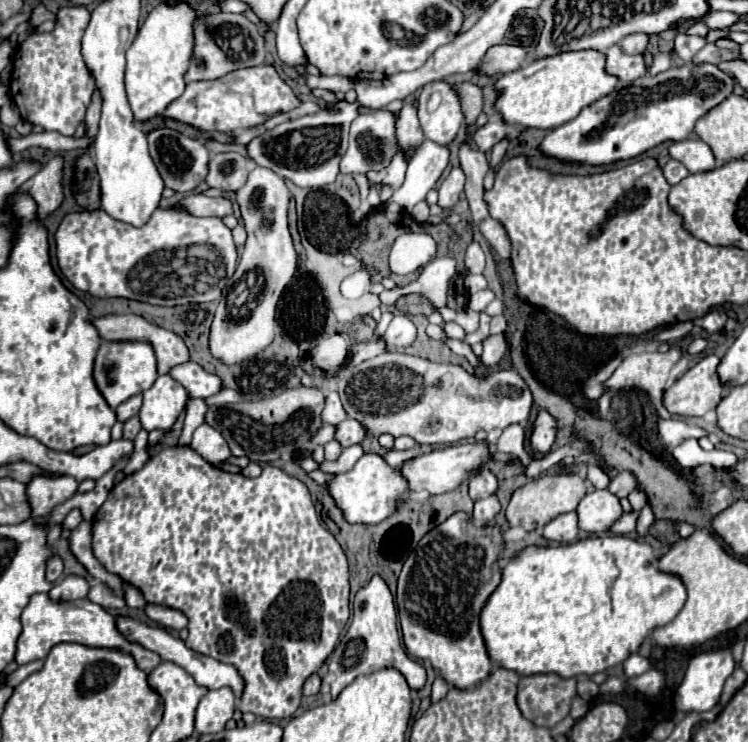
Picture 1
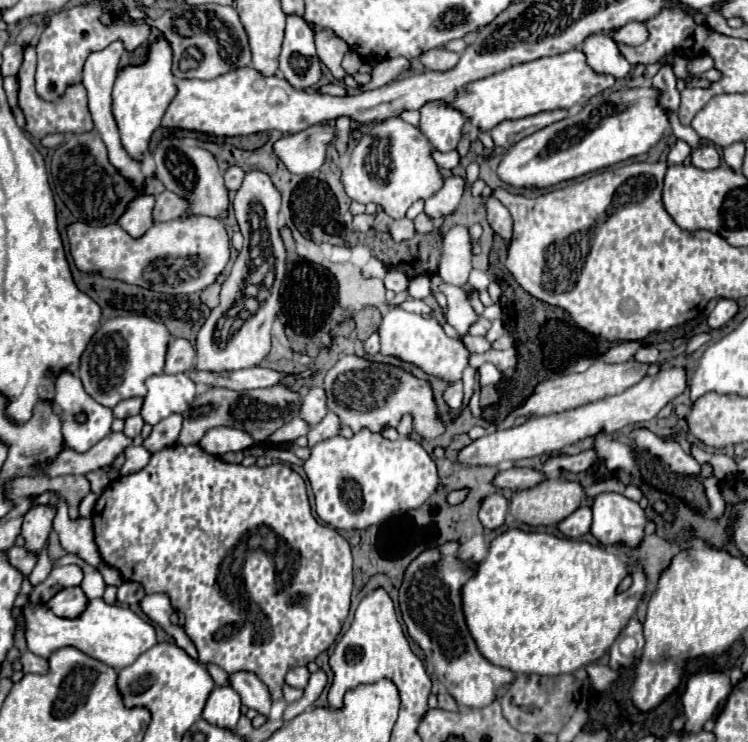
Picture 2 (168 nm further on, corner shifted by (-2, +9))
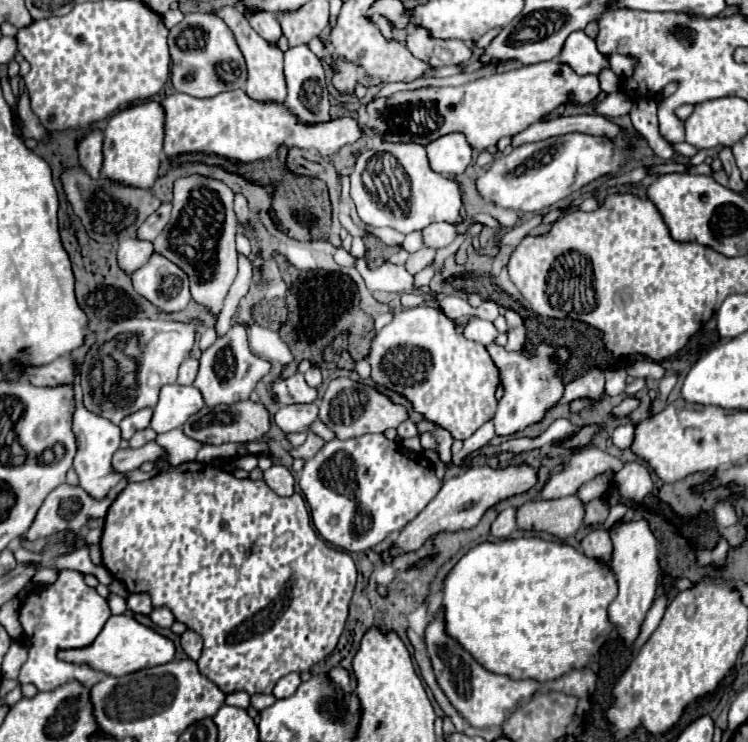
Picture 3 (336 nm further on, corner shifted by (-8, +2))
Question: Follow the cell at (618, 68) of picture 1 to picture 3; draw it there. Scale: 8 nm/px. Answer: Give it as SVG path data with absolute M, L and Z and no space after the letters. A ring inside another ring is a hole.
M584 31L570 33L570 37L566 37L566 45L558 55L558 63L570 65L570 69L574 69L578 75L600 73L604 67L608 67L606 57L596 49L596 41Z

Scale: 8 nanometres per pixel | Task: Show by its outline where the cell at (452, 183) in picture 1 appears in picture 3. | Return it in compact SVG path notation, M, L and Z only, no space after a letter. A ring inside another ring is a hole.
M432 223L422 231L424 247L430 247L430 249L448 247L456 237L458 237L458 229L450 223Z

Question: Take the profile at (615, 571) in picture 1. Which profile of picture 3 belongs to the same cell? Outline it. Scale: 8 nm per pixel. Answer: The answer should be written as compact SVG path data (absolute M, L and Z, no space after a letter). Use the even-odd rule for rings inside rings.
M522 537L522 539L504 539L498 543L492 541L484 541L480 545L476 545L474 549L470 549L446 575L442 591L444 591L444 599L442 599L442 609L444 609L444 625L446 625L446 635L454 637L454 641L458 641L484 669L498 673L498 675L508 675L514 679L534 679L534 681L552 681L562 677L564 673L572 671L572 669L582 669L588 659L598 653L598 649L602 647L602 643L606 641L608 633L610 633L610 621L608 621L608 605L614 601L616 597L616 579L614 573L602 565L598 559L588 559L584 553L576 551L574 547L566 545L566 543L558 543L558 541L544 541L538 537Z

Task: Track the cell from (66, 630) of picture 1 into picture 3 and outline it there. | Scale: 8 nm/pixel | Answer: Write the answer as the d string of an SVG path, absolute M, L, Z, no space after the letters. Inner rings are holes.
M112 615L102 629L102 633L96 637L96 641L90 647L84 649L70 649L70 651L60 651L58 657L66 659L70 663L86 663L96 671L102 671L112 677L122 677L128 673L136 673L140 669L156 667L170 663L176 655L176 647L170 639L162 637L160 633L152 631L146 625L140 625L134 617L128 615Z

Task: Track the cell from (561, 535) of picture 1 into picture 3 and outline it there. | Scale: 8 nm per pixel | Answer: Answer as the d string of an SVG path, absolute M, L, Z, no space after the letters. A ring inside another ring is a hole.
M602 527L590 531L590 533L582 539L582 551L584 551L586 557L606 559L606 563L610 563L610 553L612 553L610 535L608 535Z

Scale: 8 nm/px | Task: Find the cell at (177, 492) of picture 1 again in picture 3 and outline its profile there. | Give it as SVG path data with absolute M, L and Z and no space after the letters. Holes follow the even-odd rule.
M182 463L178 467L172 467L168 473L158 473L148 481L140 483L128 483L128 487L116 497L116 501L110 505L104 525L104 539L100 541L102 547L102 561L106 569L122 581L122 585L128 589L128 593L148 593L152 597L154 607L168 607L176 621L184 623L188 629L196 631L204 639L202 655L196 661L198 669L204 677L208 677L212 683L220 687L222 693L230 695L236 691L246 691L248 695L254 693L272 693L272 687L276 681L292 671L302 673L310 671L310 667L316 661L326 659L344 629L346 617L348 617L348 603L352 599L352 591L356 585L356 567L350 555L346 551L336 551L334 547L326 545L310 525L308 509L302 499L302 495L294 493L292 497L280 497L276 495L264 481L252 481L252 479L236 479L232 473L212 467L208 463Z

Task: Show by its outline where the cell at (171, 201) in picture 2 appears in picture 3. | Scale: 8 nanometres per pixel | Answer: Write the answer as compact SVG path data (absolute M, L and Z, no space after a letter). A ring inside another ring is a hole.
M160 205L160 209L158 209L154 215L150 215L150 217L138 227L138 231L134 233L134 237L136 237L136 239L142 239L142 241L154 241L156 235L166 227L166 223L168 223L168 219L170 219L170 209L172 209L172 205Z

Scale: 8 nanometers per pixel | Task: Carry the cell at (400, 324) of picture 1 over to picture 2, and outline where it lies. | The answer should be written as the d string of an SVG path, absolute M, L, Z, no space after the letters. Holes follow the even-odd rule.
M392 308L384 314L382 324L378 328L380 332L380 352L382 354L396 354L398 358L418 364L426 374L440 376L448 382L452 382L446 390L446 402L452 408L458 408L462 404L462 370L468 366L470 352L464 348L462 340L448 338L444 328L436 322L436 318L422 318L418 314L406 312L402 308Z

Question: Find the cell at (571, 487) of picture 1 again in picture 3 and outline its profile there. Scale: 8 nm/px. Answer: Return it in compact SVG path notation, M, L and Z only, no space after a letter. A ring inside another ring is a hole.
M578 497L552 501L528 501L516 511L518 527L524 531L544 531L558 539L574 535L584 519L584 505Z

